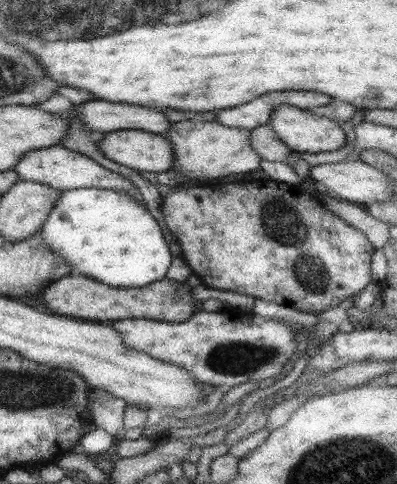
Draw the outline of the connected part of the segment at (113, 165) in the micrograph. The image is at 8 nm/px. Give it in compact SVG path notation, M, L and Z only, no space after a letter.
M73 118L66 136L59 140L60 145L70 151L86 155L101 167L123 175L124 178L132 181L132 169L122 164L117 164L117 162L113 162L113 160L109 160L109 158L105 158L103 154L99 153L98 148L94 146L95 143L90 140L90 131L88 128L79 128L81 126L83 126L83 123L78 118Z

